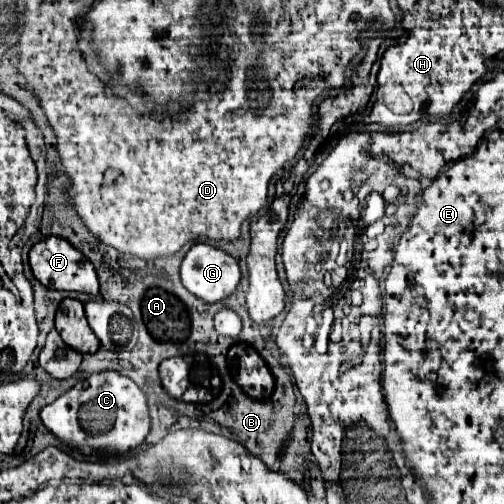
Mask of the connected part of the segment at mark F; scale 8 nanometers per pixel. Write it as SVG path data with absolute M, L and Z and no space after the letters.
M48 236L40 242L36 242L30 250L30 266L34 272L34 278L42 282L46 288L54 290L72 290L72 292L86 292L86 294L98 294L98 276L92 266L92 262L80 254L70 242L58 236Z

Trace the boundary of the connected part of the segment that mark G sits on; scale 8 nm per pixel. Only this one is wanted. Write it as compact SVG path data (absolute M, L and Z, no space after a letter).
M198 242L186 252L182 266L180 266L180 276L182 276L182 284L186 286L188 292L192 292L198 298L202 298L204 302L212 304L212 302L220 302L220 300L228 298L234 292L234 288L240 282L240 266L238 266L236 258L230 256L228 252L218 250L206 242Z

